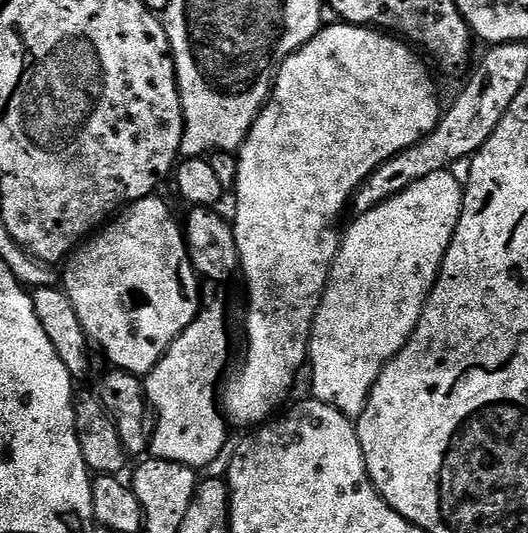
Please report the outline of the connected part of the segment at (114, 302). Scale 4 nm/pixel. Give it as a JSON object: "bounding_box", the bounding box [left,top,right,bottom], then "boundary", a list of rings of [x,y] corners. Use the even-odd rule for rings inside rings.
{"bounding_box":[63,194,203,377],"boundary":[[[154,194],[134,200],[116,219],[106,223],[68,257],[69,269],[65,276],[63,272],[65,292],[75,306],[75,314],[79,314],[79,322],[95,341],[96,347],[98,344],[105,351],[113,368],[134,372],[139,377],[160,365],[165,351],[176,342],[179,334],[183,334],[183,330],[187,330],[187,326],[191,326],[203,307],[203,295],[197,285],[199,277],[193,269],[189,247],[185,245],[182,225],[173,217],[168,202],[159,197]]]}

